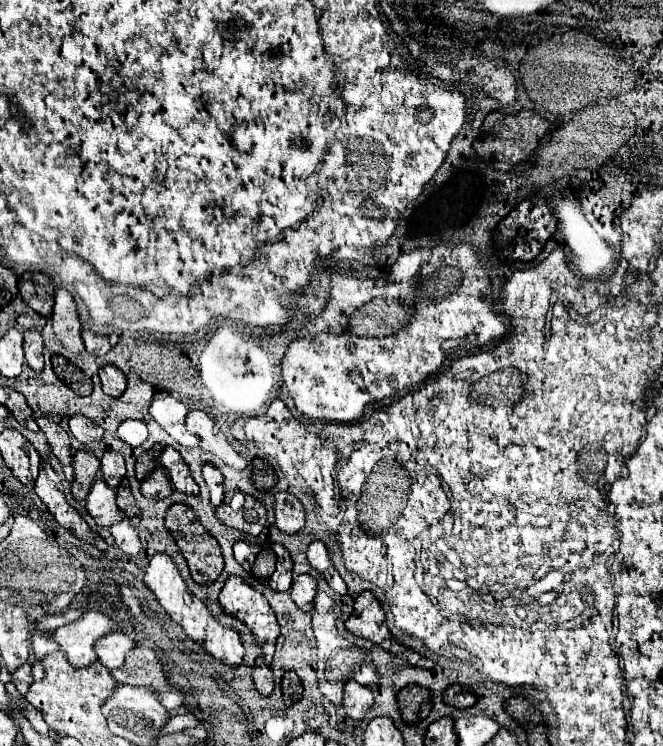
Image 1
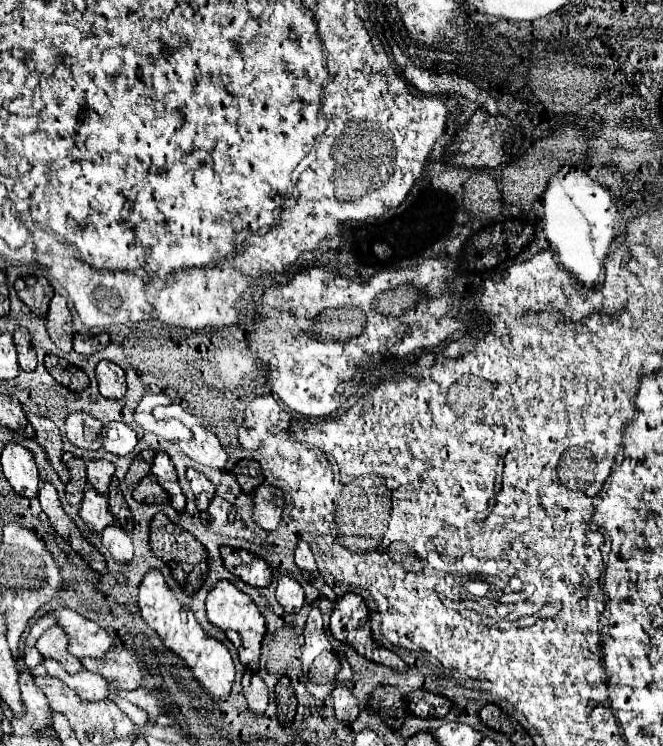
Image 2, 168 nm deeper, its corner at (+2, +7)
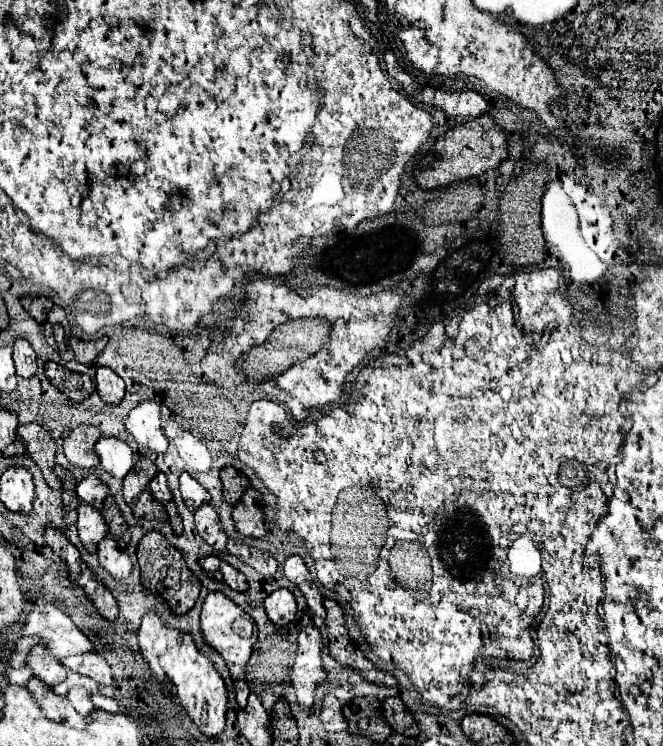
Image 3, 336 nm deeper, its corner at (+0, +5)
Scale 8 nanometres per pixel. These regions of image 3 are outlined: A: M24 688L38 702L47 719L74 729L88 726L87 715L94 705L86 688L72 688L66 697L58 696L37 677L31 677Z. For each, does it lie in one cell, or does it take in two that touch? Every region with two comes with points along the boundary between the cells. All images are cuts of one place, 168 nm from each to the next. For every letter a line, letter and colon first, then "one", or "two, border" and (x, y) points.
A: two, border (66, 696), (69, 704), (83, 716), (86, 716)

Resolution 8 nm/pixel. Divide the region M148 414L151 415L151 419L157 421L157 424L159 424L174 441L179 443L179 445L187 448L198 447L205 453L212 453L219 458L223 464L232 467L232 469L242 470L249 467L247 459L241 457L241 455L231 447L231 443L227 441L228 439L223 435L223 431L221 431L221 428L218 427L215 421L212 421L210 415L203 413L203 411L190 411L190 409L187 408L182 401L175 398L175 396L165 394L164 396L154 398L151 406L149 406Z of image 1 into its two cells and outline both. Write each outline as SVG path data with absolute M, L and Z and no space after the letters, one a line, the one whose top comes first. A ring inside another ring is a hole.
M165 394L154 398L149 406L148 414L179 445L195 448L199 445L199 438L187 431L185 423L189 411L190 409L175 396Z
M189 411L185 423L187 431L199 438L199 449L205 453L212 453L232 469L242 470L249 467L247 459L241 457L231 447L231 443L227 441L223 431L215 421L212 421L210 415L203 413L203 411Z

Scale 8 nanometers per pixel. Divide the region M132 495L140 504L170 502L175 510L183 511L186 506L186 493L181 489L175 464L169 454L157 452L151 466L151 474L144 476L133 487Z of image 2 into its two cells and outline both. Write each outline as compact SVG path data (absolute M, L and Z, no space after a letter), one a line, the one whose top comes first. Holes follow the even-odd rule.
M157 452L151 466L151 474L170 496L170 504L182 512L186 506L186 493L181 489L178 474L169 454Z
M152 474L144 476L139 483L133 487L133 498L140 504L163 504L170 501L170 496L165 489L158 484Z

